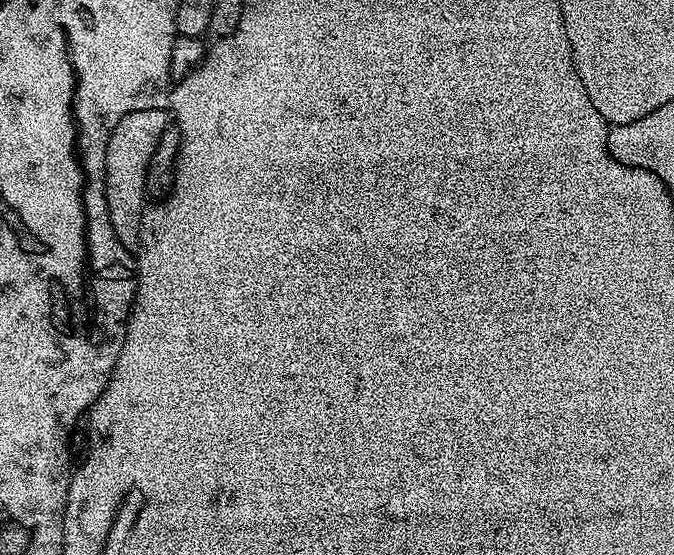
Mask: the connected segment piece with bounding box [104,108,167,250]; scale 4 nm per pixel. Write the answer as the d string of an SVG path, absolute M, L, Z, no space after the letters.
M160 108L131 111L112 128L112 142L108 150L108 187L104 189L104 193L110 226L118 242L122 242L122 246L126 246L129 250L140 247L140 219L144 217L138 212L142 194L142 174L146 160L154 148L154 142L160 134L162 122L167 119L166 115L167 111Z

